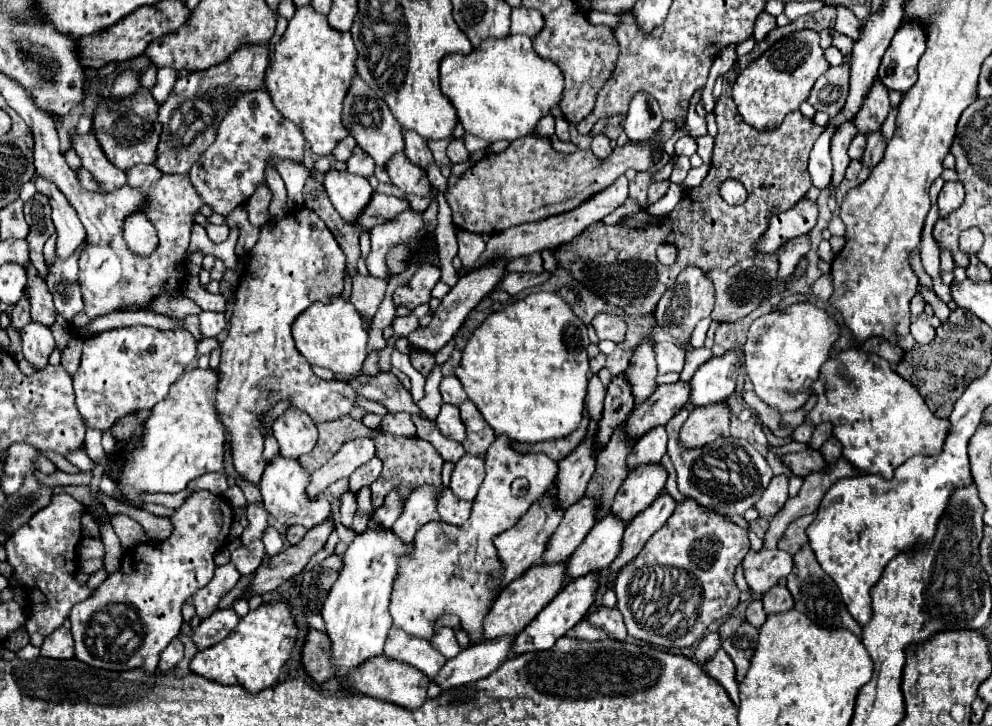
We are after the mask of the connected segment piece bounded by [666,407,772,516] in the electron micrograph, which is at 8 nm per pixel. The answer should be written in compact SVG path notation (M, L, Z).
M683 408L666 426L668 432L668 456L678 474L678 490L686 498L694 498L698 504L724 514L724 516L742 516L748 508L754 508L762 492L772 480L772 470L762 454L742 438L720 438L704 448L684 448L678 440L678 434L689 416L688 408Z

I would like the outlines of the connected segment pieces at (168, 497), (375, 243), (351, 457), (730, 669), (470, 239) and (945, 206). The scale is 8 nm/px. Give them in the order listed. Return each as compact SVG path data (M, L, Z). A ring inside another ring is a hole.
M144 492L144 502L152 502L152 504L162 504L162 506L168 506L168 508L178 508L184 498L190 496L190 492L178 492L178 494L146 494Z
M406 210L394 220L370 228L372 250L366 260L366 266L374 278L390 280L390 268L386 264L386 256L394 246L406 246L408 250L416 250L420 240L424 238L424 224L422 214L414 210Z
M356 438L346 442L320 470L312 472L310 486L306 488L308 496L314 498L336 480L348 478L358 466L366 464L370 458L374 458L374 442L370 438Z
M720 648L716 652L716 656L704 664L704 670L710 678L714 678L728 692L734 706L738 706L740 704L740 692L738 692L738 684L734 680L734 664L732 664L730 656Z
M464 230L458 232L458 256L462 260L464 270L474 268L476 260L484 254L484 248L486 248L486 242L482 240L480 234L464 232Z
M954 180L946 182L940 196L938 196L938 206L940 206L940 216L948 216L952 210L956 210L964 202L964 186Z

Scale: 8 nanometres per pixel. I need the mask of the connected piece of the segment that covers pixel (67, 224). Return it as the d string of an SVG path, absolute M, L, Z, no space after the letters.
M36 178L38 192L46 194L52 204L52 222L58 232L56 240L56 256L64 262L68 256L72 256L80 244L86 242L84 226L80 224L80 218L76 216L76 210L70 206L70 202L64 198L64 194L46 178Z

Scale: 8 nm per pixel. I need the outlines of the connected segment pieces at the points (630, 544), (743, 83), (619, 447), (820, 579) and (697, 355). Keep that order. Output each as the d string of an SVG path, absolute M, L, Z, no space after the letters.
M660 494L644 512L640 512L628 526L624 532L624 540L622 540L622 552L620 556L612 562L612 576L610 582L614 580L614 576L618 574L618 570L632 558L638 556L638 552L644 548L644 544L650 540L650 536L654 532L658 532L662 528L662 524L672 516L676 508L676 500L670 494Z
M798 30L776 44L772 44L760 58L748 64L736 78L732 86L732 98L742 114L744 122L758 130L776 128L782 124L784 116L808 98L814 82L830 68L824 60L824 50L820 48L818 32L814 30Z
M624 422L624 424L620 424L620 428L616 428L610 442L598 452L596 472L586 488L588 496L598 496L602 500L598 520L604 514L608 514L618 488L622 486L622 482L626 480L626 476L630 472L628 454L632 452L634 442L636 440L630 438L626 432L626 422Z
M808 544L802 546L802 550L794 556L794 570L788 576L788 590L796 602L796 610L806 614L812 622L816 622L822 628L846 628L852 634L860 636L862 628L860 624L850 616L850 612L846 610L846 604L842 602L842 596L836 588L836 584L832 582L832 578L820 568L814 552L810 550Z
M705 347L694 348L686 355L686 364L684 364L684 370L680 372L680 378L682 378L682 380L690 380L692 374L698 370L698 366L704 364L704 362L708 361L712 356L713 353L711 349Z

